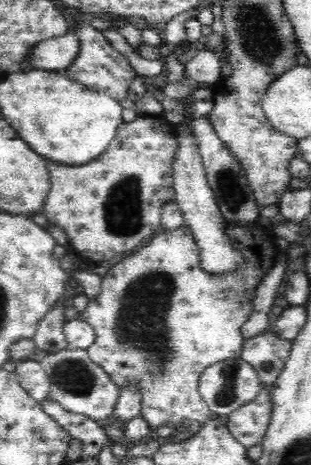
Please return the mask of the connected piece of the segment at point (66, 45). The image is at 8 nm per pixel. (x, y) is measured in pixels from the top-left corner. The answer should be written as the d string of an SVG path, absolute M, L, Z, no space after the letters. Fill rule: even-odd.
M74 31L38 42L25 57L27 70L58 72L72 65L79 53L79 39Z

